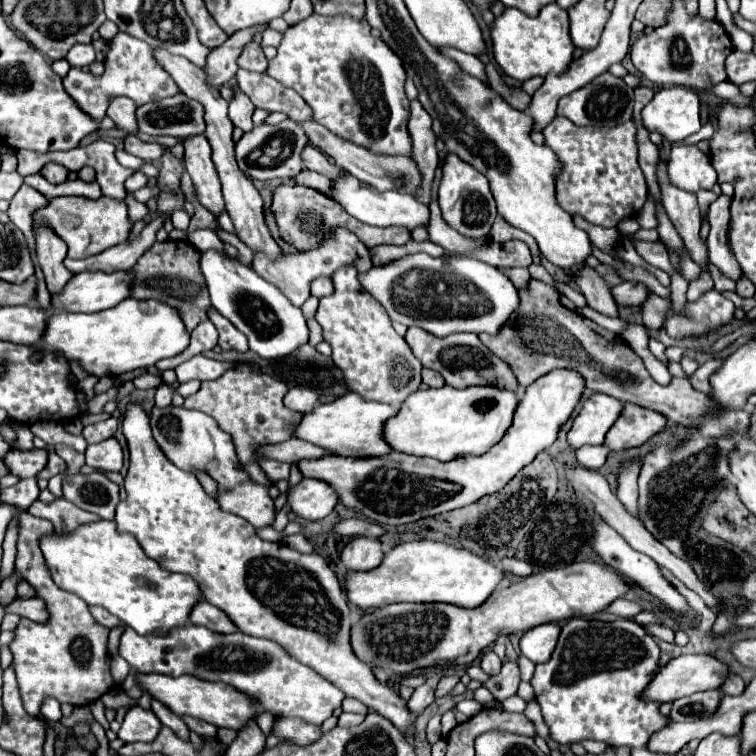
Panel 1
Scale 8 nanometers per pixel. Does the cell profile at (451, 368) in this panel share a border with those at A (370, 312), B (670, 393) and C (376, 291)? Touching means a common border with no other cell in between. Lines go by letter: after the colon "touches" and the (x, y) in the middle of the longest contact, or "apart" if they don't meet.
A: touches (412, 352)
B: touches (502, 359)
C: touches (442, 336)

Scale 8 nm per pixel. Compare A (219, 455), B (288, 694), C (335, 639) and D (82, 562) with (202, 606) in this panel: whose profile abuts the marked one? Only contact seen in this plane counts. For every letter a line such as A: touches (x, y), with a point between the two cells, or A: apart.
A: apart
B: touches (212, 629)
C: touches (222, 611)
D: touches (192, 608)

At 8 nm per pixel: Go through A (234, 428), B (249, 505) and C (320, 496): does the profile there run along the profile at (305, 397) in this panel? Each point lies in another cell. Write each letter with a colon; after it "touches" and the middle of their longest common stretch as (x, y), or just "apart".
A: touches (288, 407)
B: apart
C: apart

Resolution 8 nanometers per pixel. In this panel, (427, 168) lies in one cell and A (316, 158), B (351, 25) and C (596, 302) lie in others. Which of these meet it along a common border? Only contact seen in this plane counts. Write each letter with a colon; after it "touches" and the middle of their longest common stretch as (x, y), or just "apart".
A: apart
B: touches (408, 130)
C: apart

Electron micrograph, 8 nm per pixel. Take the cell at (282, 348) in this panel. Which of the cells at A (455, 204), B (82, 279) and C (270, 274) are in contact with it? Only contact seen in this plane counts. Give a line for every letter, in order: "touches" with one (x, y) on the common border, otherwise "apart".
A: apart
B: apart
C: touches (276, 287)

